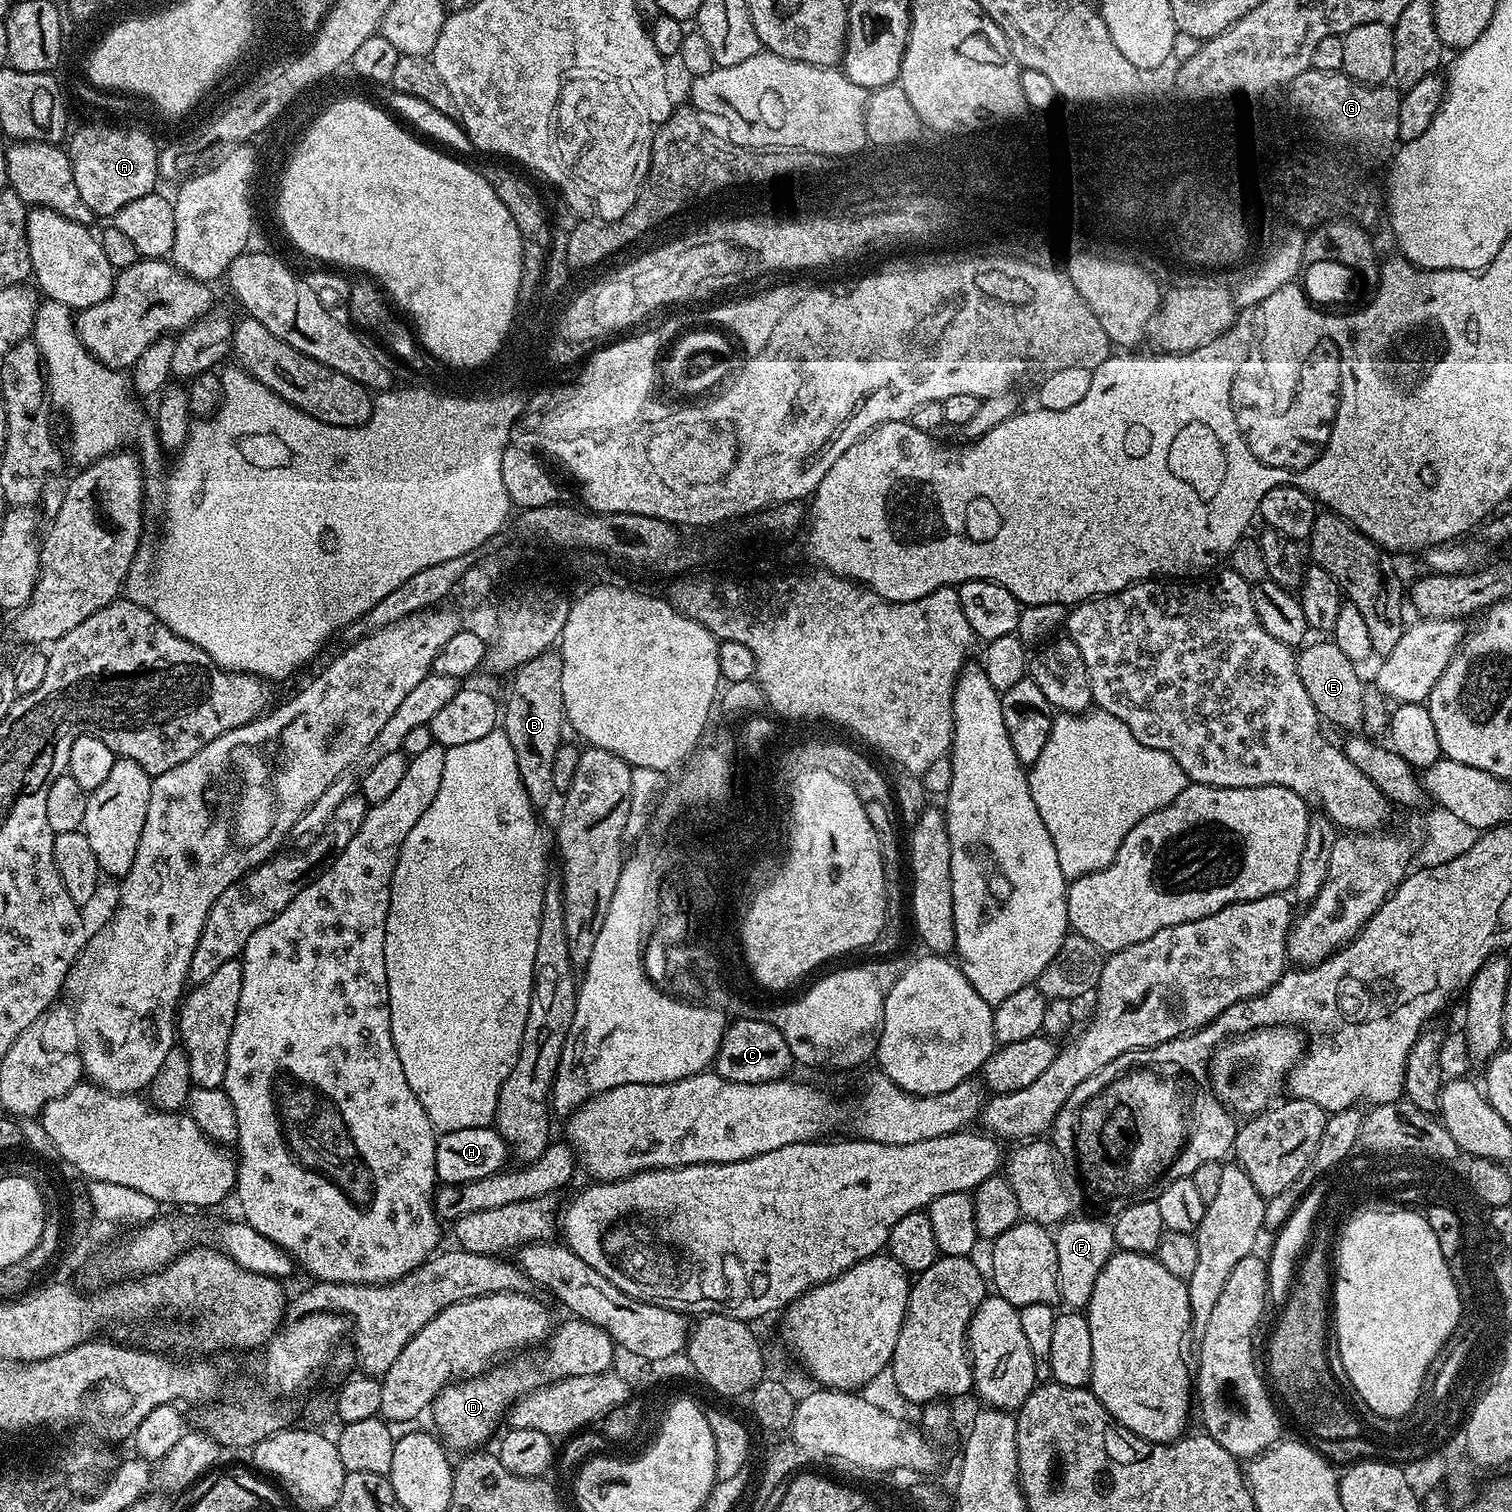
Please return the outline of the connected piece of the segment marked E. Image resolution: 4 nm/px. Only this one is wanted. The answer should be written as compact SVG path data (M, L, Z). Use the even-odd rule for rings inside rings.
M1334 642L1328 644L1312 644L1299 649L1296 665L1298 678L1302 678L1302 686L1306 686L1306 694L1310 694L1310 702L1314 702L1316 713L1321 721L1337 724L1345 728L1345 733L1352 734L1361 727L1363 718L1363 691L1360 676L1355 672L1354 661L1346 658L1342 650Z

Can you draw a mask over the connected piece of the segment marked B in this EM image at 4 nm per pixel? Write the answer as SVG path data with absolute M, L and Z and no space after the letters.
M549 650L538 657L530 658L522 667L511 673L510 679L512 679L512 689L508 692L508 701L503 701L502 704L502 731L514 746L520 780L524 784L533 808L541 813L559 813L562 807L562 796L554 786L554 758L560 749L562 743L560 735L563 734L564 728L566 732L566 717L562 702L562 658L559 651Z

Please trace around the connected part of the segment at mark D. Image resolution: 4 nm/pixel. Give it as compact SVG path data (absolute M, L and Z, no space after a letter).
M568 1318L559 1328L560 1325L549 1335L546 1341L548 1348L541 1354L537 1364L532 1360L512 1358L497 1363L479 1376L461 1378L450 1383L438 1393L432 1402L430 1417L436 1423L435 1431L439 1439L449 1449L476 1450L487 1445L484 1443L491 1438L496 1423L499 1420L501 1423L502 1414L507 1413L517 1398L532 1391L537 1385L560 1380L564 1376L602 1374L613 1367L612 1359L618 1353L618 1348L606 1330L575 1318Z

